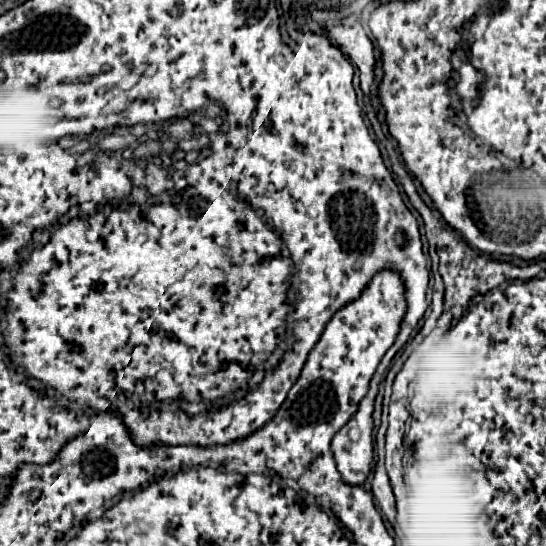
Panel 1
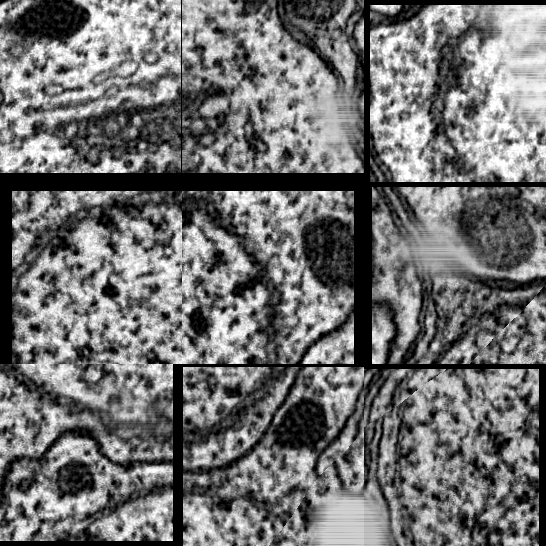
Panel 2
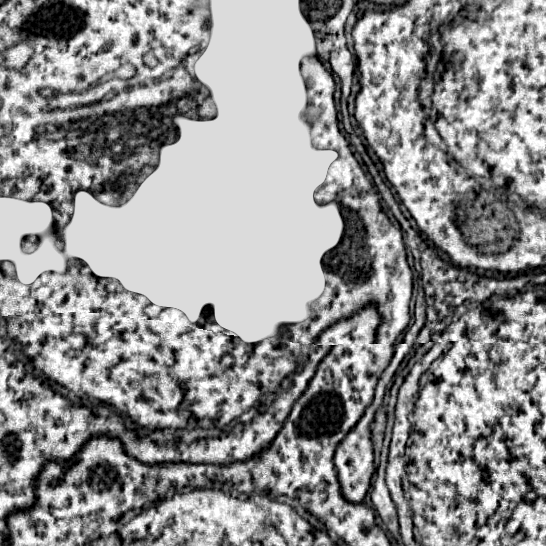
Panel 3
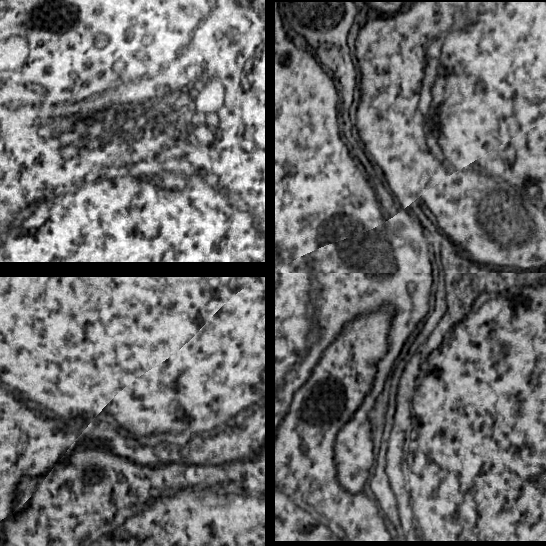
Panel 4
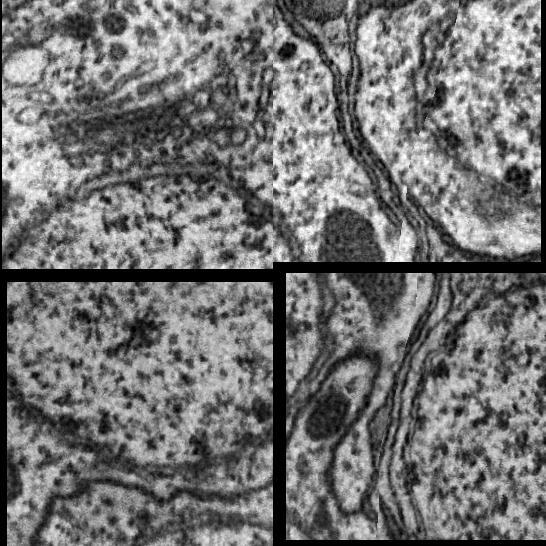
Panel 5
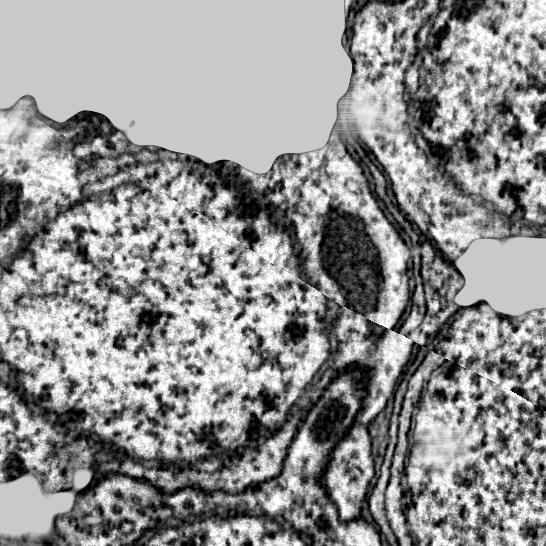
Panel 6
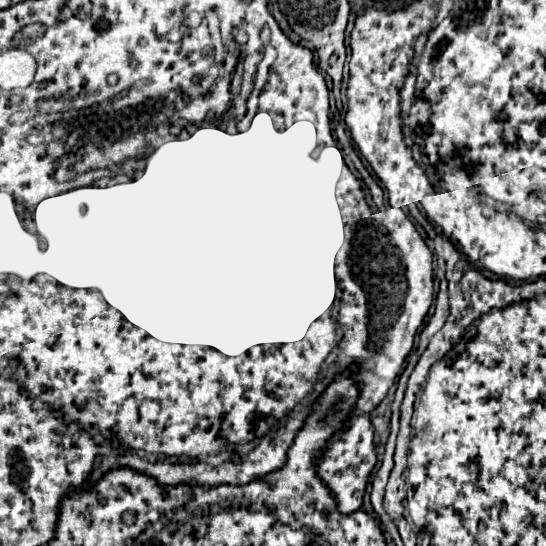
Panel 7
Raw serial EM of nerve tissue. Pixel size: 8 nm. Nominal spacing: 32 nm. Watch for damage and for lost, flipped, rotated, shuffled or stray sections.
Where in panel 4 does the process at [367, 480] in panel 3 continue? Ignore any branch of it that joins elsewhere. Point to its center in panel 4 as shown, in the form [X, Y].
[354, 446]

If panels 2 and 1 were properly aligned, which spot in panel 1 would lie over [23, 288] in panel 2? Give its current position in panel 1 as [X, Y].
[13, 284]

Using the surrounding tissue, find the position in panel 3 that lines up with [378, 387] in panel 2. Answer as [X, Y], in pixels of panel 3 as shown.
[404, 376]

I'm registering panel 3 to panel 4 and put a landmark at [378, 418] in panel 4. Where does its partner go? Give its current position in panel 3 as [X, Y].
[378, 430]

